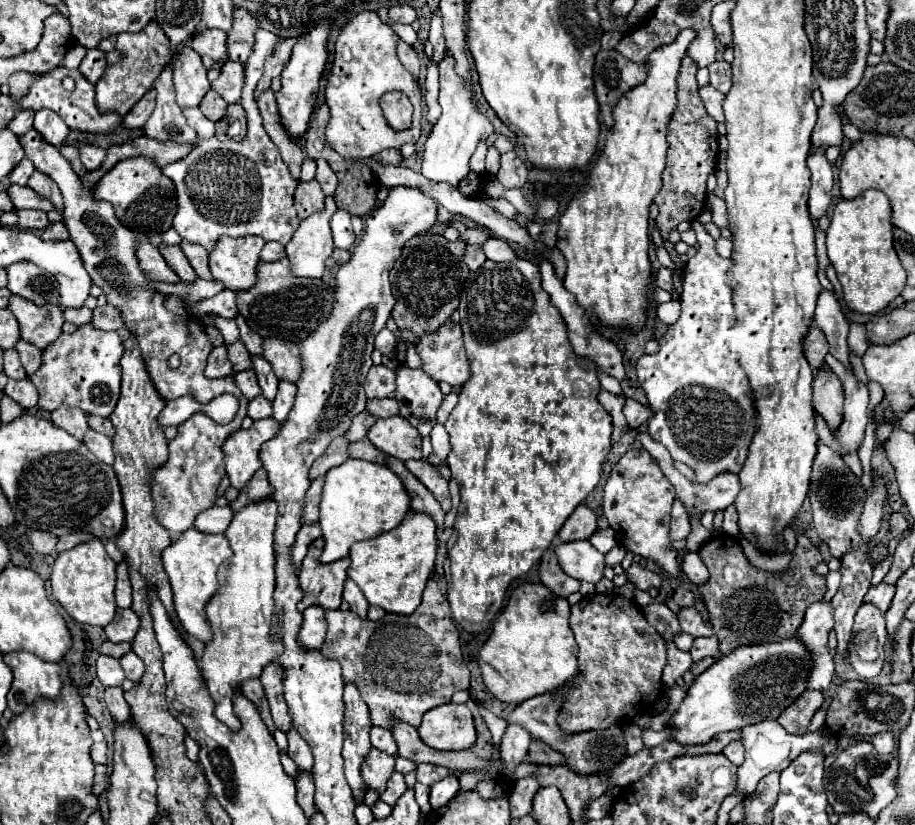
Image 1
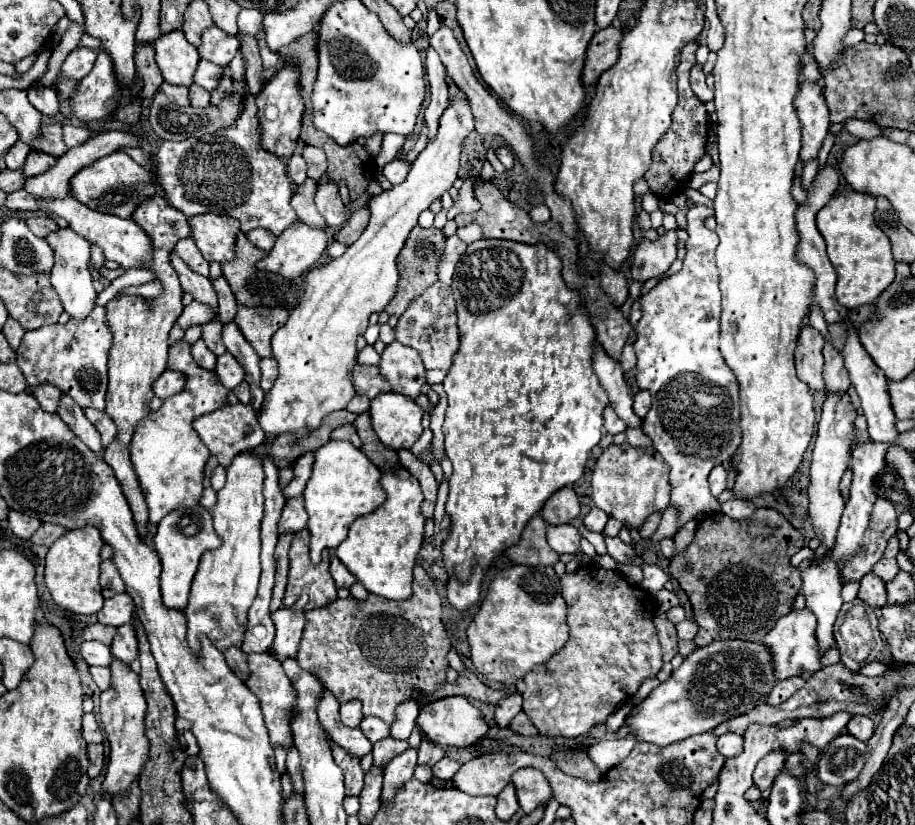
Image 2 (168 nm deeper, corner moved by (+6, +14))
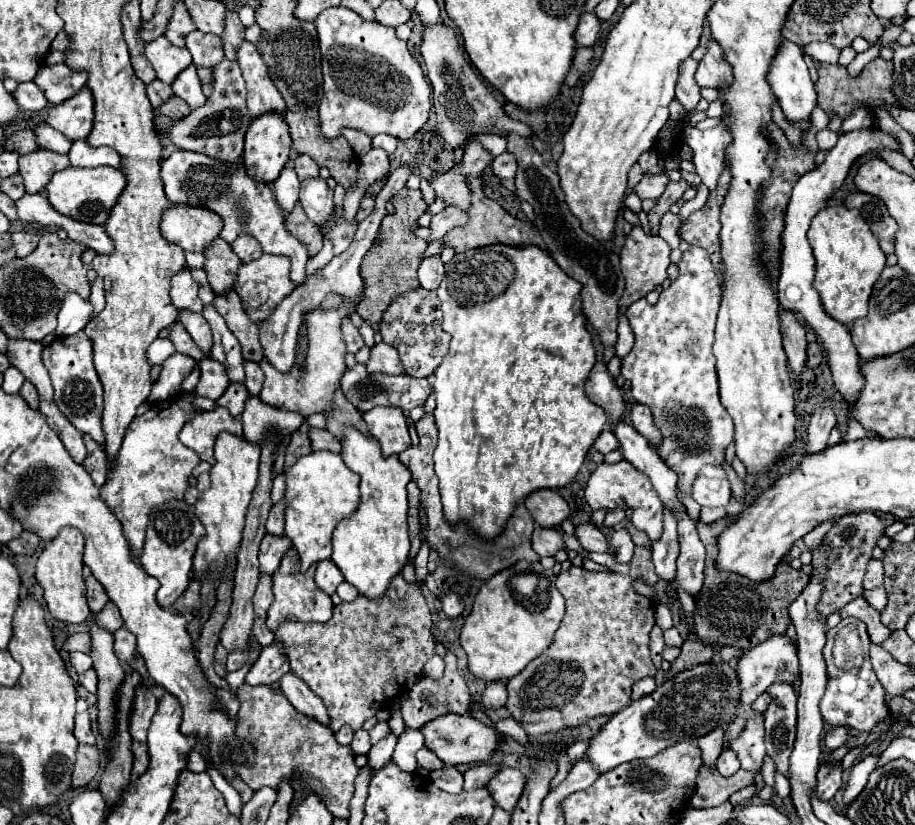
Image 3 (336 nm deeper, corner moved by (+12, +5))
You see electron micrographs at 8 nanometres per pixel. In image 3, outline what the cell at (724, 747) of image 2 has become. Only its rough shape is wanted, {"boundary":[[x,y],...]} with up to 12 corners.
{"boundary":[[724,749],[718,757],[716,769],[730,777],[740,769],[738,757]]}

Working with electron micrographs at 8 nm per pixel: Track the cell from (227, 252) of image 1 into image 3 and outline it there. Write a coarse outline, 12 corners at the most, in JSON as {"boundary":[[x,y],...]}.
{"boundary":[[170,207],[162,235],[184,251],[206,253],[222,219],[202,207]]}

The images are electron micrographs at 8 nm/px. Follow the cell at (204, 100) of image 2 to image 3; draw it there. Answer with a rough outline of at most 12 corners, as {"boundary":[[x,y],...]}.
{"boundary":[[178,97],[168,99],[158,111],[170,119],[184,119],[190,107]]}

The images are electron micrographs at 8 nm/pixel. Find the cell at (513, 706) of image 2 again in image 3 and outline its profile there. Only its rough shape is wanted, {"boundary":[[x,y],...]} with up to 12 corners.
{"boundary":[[490,683],[484,691],[484,707],[500,709],[506,705],[504,683]]}

